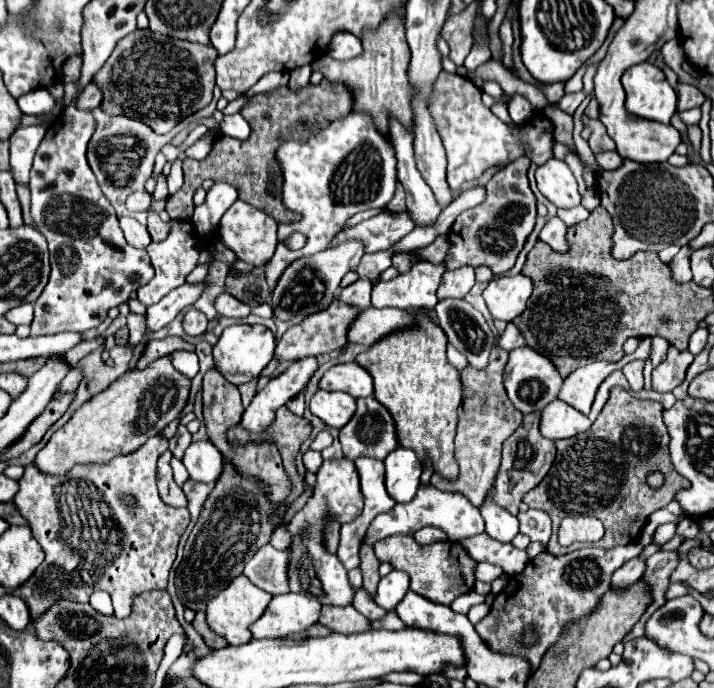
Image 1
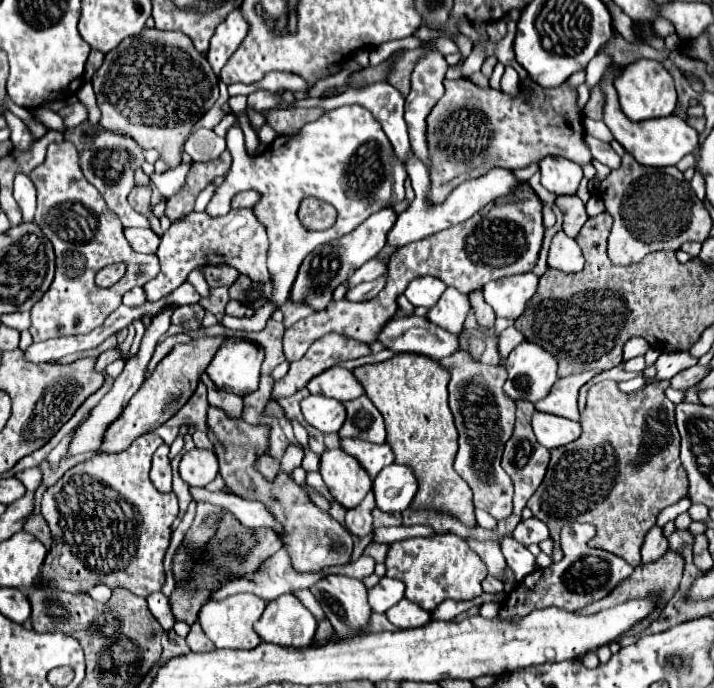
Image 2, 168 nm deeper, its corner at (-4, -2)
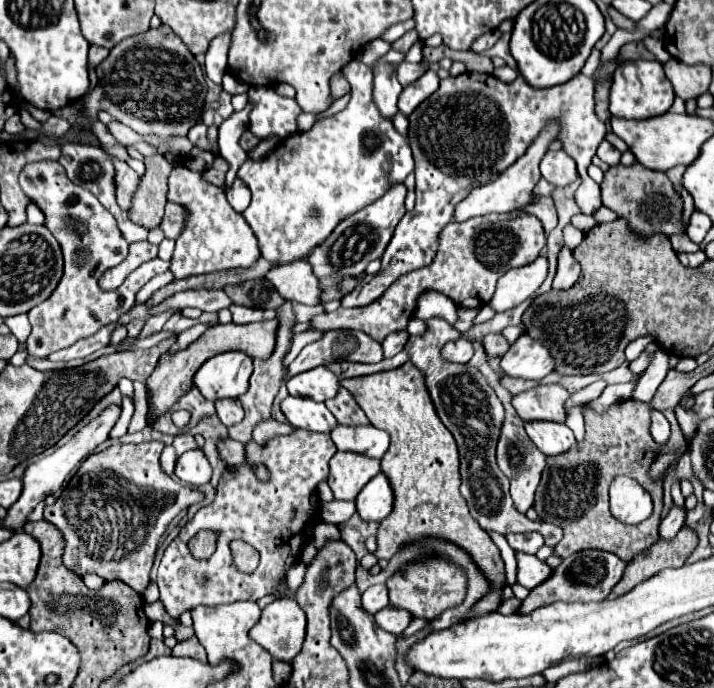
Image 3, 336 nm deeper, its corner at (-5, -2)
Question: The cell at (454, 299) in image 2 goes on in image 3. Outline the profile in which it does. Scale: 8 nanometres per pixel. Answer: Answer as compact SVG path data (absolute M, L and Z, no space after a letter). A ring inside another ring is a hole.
M430 318L426 322L426 332L420 336L410 336L404 350L408 350L410 360L424 372L438 416L456 438L460 450L460 476L462 476L460 492L468 502L470 514L478 520L478 524L484 530L496 530L500 534L536 530L544 536L546 546L554 548L562 538L562 530L548 522L530 522L525 514L516 512L513 500L508 494L508 478L496 464L496 444L504 424L504 406L500 398L490 388L482 372L468 372L466 364L452 364L440 356L440 348L448 340L456 340L458 334L460 332L444 318ZM492 482L500 486L498 498L488 492L488 486Z

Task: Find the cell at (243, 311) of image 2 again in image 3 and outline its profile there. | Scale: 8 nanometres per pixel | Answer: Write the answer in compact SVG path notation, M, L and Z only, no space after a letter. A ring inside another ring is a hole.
M230 306L232 312L232 322L234 324L250 324L250 322L262 322L262 320L272 320L276 316L274 310L260 310L260 308L248 308L248 306Z

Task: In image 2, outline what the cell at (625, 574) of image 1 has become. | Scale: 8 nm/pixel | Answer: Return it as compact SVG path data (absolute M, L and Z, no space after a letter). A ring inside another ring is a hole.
M655 526L649 530L649 534L645 536L645 542L643 542L643 548L641 548L641 562L643 564L649 564L649 562L655 562L659 560L669 548L669 542L663 534L663 528Z

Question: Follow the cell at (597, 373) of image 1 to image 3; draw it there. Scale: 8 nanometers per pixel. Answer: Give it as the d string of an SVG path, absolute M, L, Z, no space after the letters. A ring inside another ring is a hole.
M558 384L550 386L536 386L526 392L514 396L516 412L524 422L530 420L550 420L550 422L564 422L566 410L564 404L570 394Z

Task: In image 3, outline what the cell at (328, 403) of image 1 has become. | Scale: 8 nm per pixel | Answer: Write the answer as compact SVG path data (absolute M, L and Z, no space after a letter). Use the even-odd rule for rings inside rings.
M288 396L286 400L282 400L282 412L294 428L304 428L312 432L332 432L338 424L324 402L314 402L310 398Z

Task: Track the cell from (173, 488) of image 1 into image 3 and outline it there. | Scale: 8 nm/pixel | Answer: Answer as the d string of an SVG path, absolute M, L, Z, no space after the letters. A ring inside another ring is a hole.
M166 446L166 448L162 450L162 456L160 456L160 466L162 466L162 470L164 470L168 476L172 476L172 474L174 474L174 464L176 464L174 448L172 448L172 446Z

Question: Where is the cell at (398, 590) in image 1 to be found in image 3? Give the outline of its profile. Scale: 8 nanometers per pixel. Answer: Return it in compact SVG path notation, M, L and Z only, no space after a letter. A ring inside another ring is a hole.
M374 584L370 586L364 594L362 594L362 606L364 610L368 610L370 614L376 614L378 610L386 608L390 604L390 598L388 598L388 588L386 584Z

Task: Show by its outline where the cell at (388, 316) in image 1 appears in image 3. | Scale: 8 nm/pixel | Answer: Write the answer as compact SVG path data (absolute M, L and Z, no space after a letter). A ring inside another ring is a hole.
M458 338L452 342L446 342L446 346L442 348L442 358L448 362L458 362L458 364L466 364L474 354L472 342L466 338Z

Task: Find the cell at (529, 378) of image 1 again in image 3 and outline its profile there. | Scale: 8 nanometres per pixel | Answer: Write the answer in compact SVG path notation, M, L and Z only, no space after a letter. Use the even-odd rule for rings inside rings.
M522 334L502 356L500 368L506 376L522 380L542 380L554 370L554 360L540 342Z

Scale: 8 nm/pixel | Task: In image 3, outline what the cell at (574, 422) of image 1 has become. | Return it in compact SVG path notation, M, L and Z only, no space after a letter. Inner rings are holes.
M534 420L526 422L526 432L538 450L546 456L556 456L570 450L576 444L574 432L566 424Z

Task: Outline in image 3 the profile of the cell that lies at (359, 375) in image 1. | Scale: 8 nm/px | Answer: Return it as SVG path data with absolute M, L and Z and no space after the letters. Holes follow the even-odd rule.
M316 368L304 374L298 374L296 378L290 378L286 386L292 396L304 396L316 402L326 402L328 398L334 398L338 394L340 380L332 370Z

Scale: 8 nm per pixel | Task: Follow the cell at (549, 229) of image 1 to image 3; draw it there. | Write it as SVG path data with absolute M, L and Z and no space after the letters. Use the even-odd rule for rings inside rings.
M564 246L558 252L558 270L556 270L552 288L566 290L566 288L570 288L578 280L578 276L580 276L580 264L572 256L572 250L568 246Z

